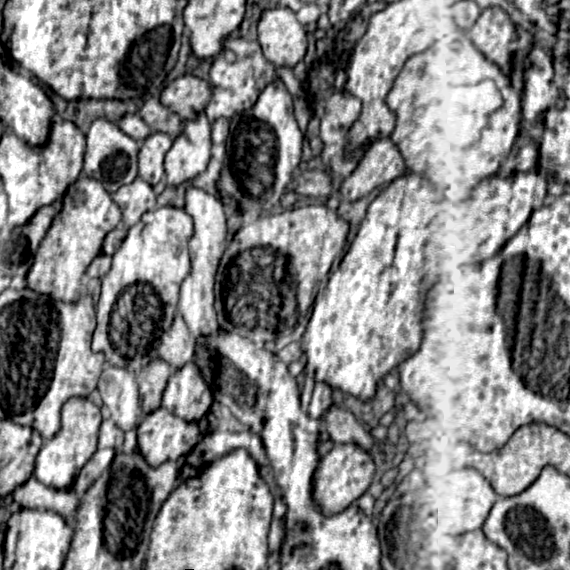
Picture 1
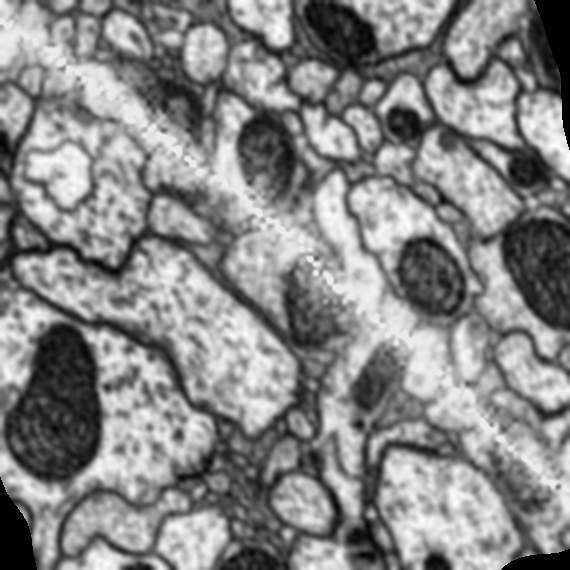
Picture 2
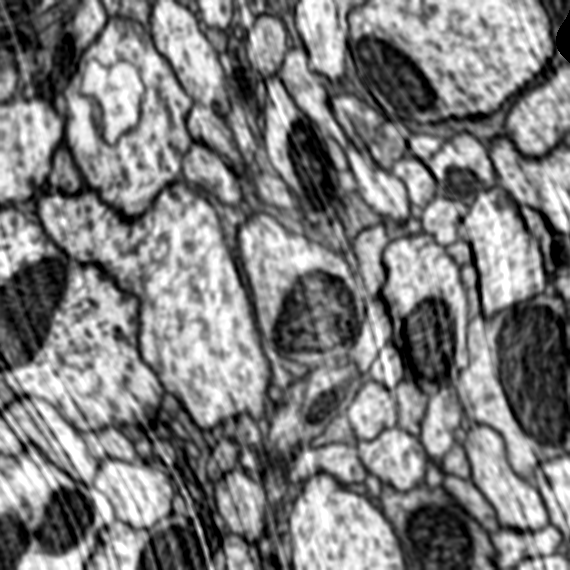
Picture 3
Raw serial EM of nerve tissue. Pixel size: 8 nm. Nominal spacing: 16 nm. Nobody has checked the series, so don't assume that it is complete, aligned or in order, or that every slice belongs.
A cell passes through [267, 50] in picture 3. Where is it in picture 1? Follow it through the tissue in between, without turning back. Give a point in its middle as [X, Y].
[281, 37]

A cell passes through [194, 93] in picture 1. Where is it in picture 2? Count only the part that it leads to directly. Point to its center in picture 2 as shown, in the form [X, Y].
[312, 78]

